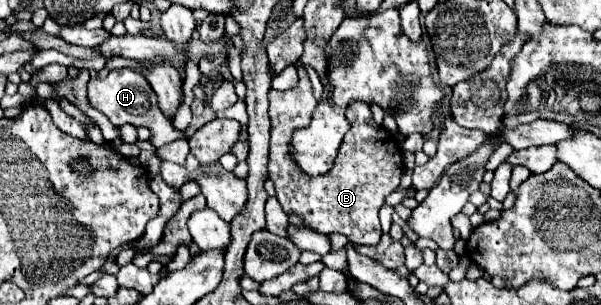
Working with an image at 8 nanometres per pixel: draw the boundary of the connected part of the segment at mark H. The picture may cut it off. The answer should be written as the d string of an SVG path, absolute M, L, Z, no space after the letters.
M119 68L119 70L111 70L105 78L91 78L87 82L87 94L89 94L89 104L93 108L97 108L99 112L103 112L115 126L123 126L123 124L133 124L133 126L145 126L151 130L153 134L153 144L157 148L185 138L183 132L175 130L171 126L171 122L167 122L165 118L161 118L161 110L157 106L157 98L151 90L151 84L135 70L129 68Z

